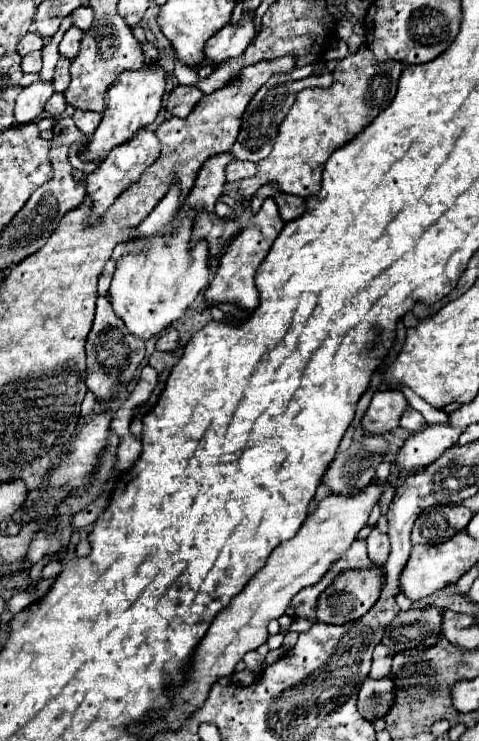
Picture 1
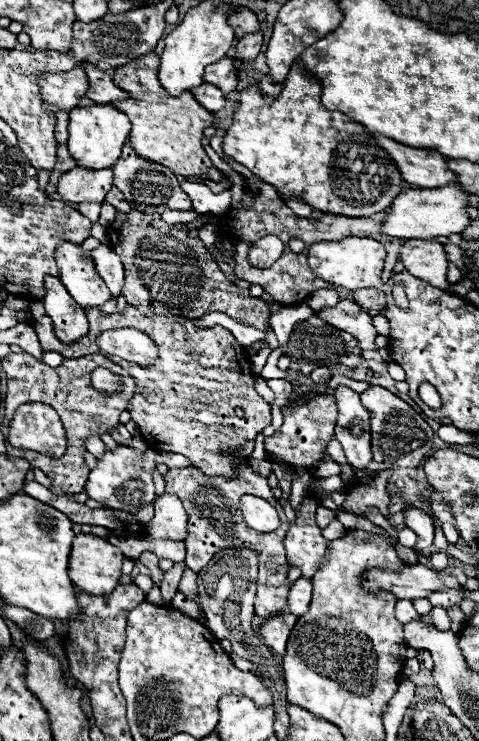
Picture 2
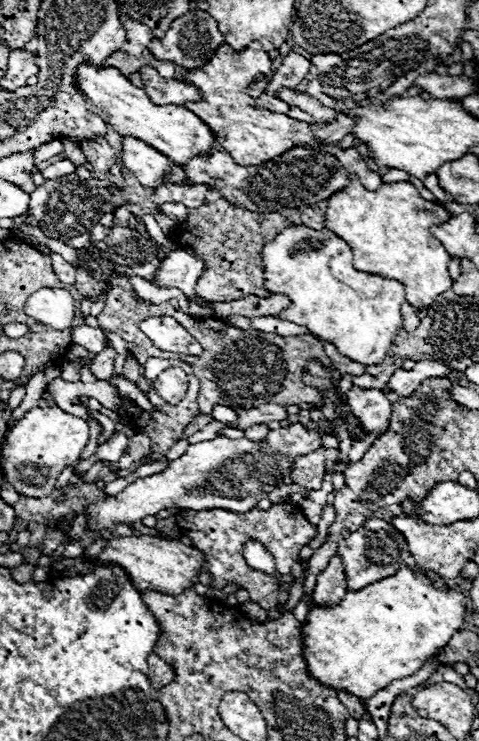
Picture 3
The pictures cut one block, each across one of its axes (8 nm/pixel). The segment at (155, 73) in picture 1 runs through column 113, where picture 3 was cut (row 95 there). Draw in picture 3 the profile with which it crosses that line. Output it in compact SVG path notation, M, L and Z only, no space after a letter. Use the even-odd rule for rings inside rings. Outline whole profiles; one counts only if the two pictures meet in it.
M82 64L78 68L78 86L86 94L86 100L90 102L90 110L106 118L106 122L112 124L122 136L134 136L142 140L148 146L162 150L162 154L166 154L178 164L188 164L190 158L212 152L216 144L216 134L194 112L190 112L186 106L154 104L142 88L136 88L116 68L108 66L96 70L90 64Z

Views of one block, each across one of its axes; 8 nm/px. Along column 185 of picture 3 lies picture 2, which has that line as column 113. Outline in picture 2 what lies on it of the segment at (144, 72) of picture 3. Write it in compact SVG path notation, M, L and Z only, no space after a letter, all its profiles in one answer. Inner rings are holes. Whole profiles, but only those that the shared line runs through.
M92 62L86 68L86 74L88 74L88 80L90 80L90 88L88 88L88 98L98 102L98 104L112 104L116 100L126 100L130 98L130 94L126 94L124 90L120 90L118 86L114 86L112 82L112 76L98 70Z

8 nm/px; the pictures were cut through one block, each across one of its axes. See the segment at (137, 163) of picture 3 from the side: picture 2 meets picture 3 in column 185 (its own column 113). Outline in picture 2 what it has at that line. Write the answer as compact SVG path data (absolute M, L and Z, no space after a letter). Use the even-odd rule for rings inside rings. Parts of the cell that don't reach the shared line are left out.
M76 166L60 176L58 194L66 202L104 202L108 190L114 186L112 168L88 170Z

